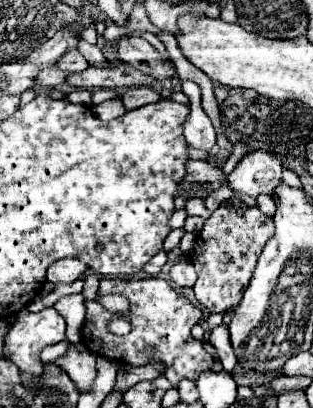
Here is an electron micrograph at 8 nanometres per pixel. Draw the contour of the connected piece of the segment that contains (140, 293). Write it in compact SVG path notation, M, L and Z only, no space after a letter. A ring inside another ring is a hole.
M146 277L146 279L102 279L98 295L108 293L122 293L130 301L130 313L128 321L132 323L132 331L128 335L114 335L108 329L110 319L114 317L110 311L106 311L96 299L86 301L86 321L82 325L82 345L100 357L126 363L126 365L146 365L154 359L164 363L168 369L162 373L172 387L178 387L182 379L196 381L202 371L208 371L214 363L212 355L204 349L202 341L192 337L192 327L200 323L202 311L192 305L178 289L174 289L168 281L160 277ZM144 347L156 347L156 355L152 359L146 357Z

